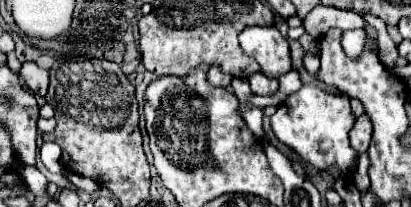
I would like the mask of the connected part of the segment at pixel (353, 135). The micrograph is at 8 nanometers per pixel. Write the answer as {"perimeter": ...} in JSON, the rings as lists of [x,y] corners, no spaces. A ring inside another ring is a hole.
{"perimeter":[[[361,115],[349,133],[353,149],[357,149],[359,153],[365,153],[371,143],[371,131],[373,131],[373,125],[371,125],[369,115]]]}

